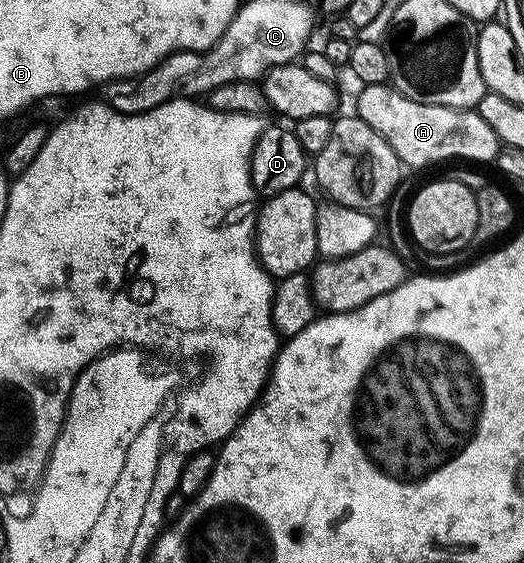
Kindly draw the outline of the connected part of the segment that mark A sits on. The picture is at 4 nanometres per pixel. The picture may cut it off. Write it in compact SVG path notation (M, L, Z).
M390 84L363 85L355 101L354 112L377 135L381 135L393 147L404 166L419 169L434 161L447 161L450 157L464 157L467 161L494 162L501 152L501 143L495 133L481 119L478 112L450 109L429 103L417 103L401 95Z

